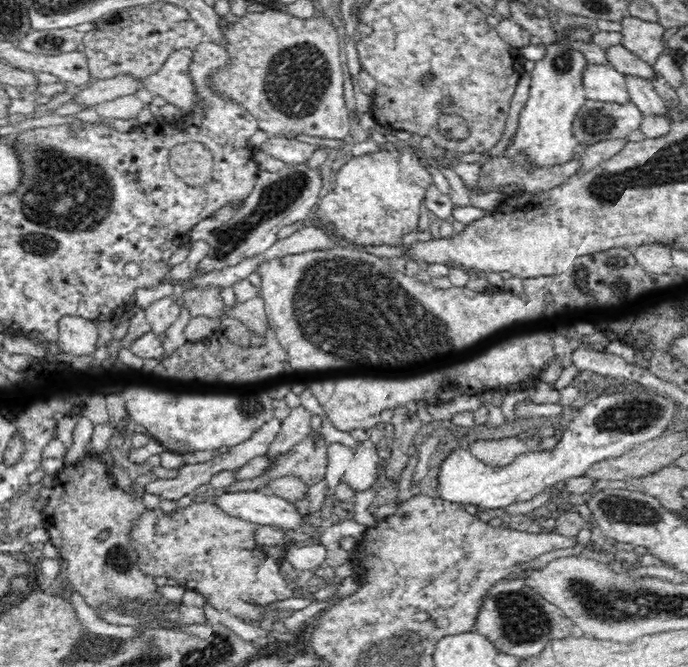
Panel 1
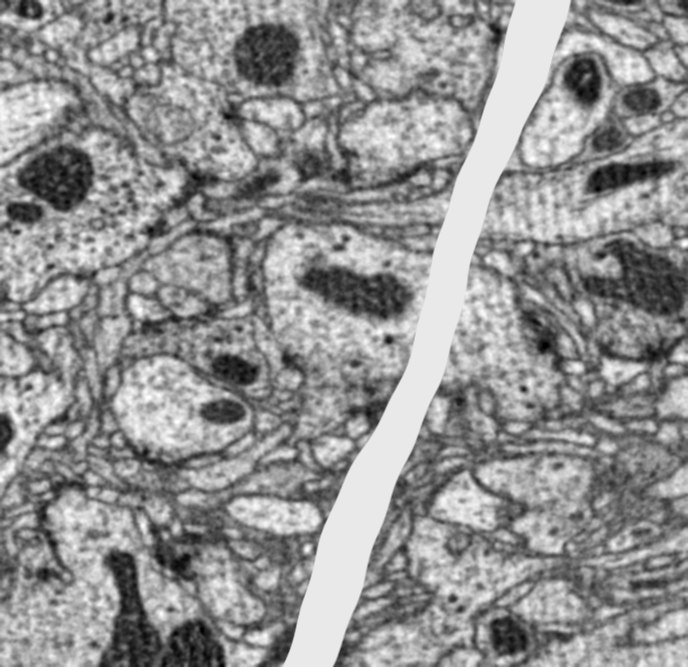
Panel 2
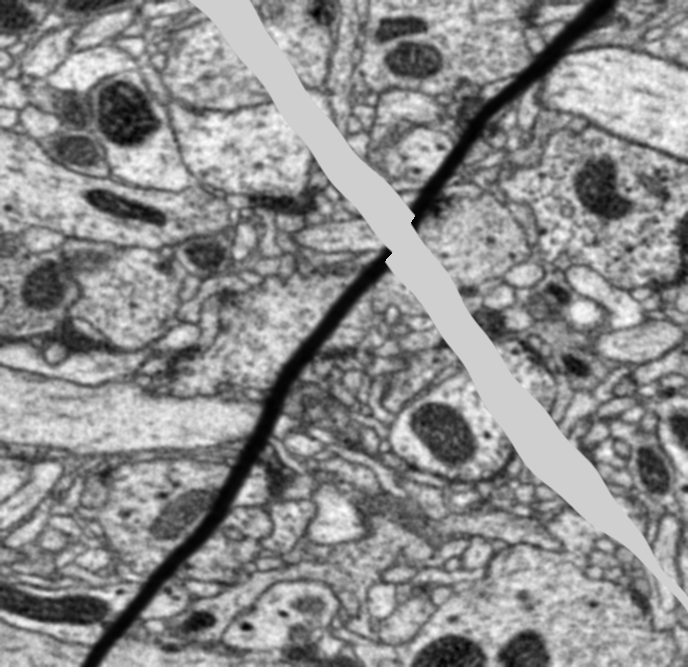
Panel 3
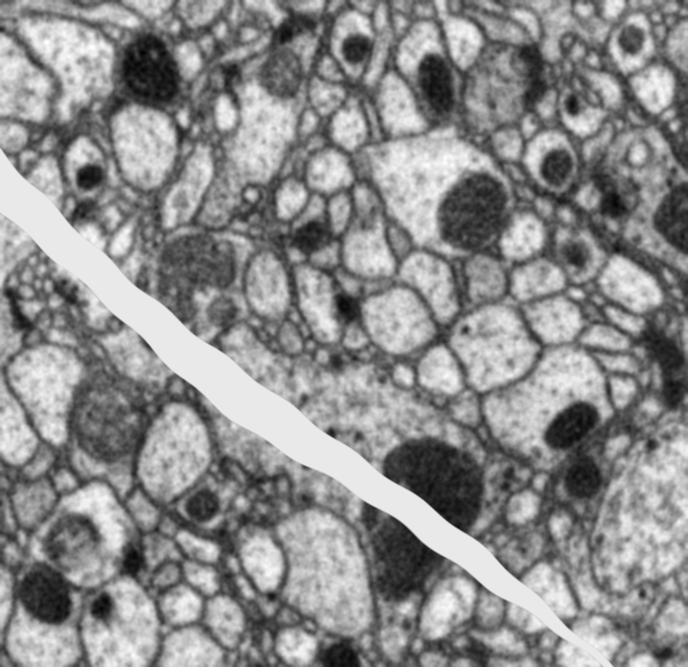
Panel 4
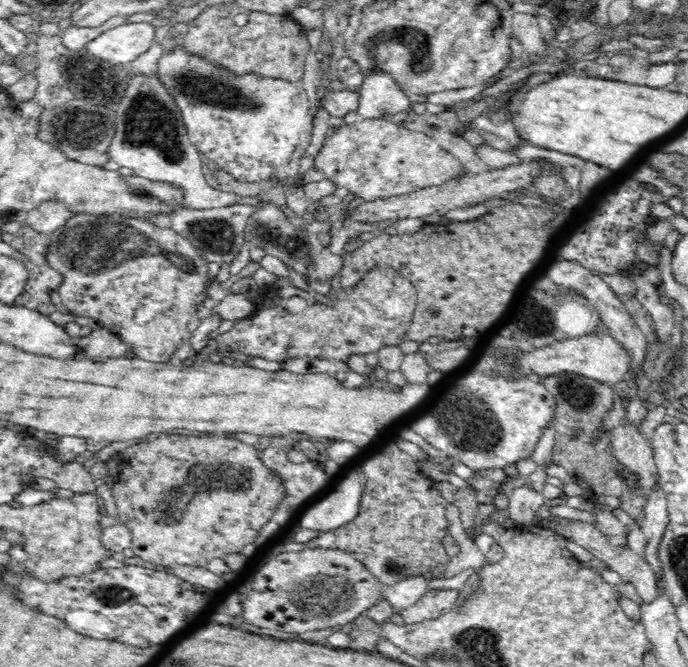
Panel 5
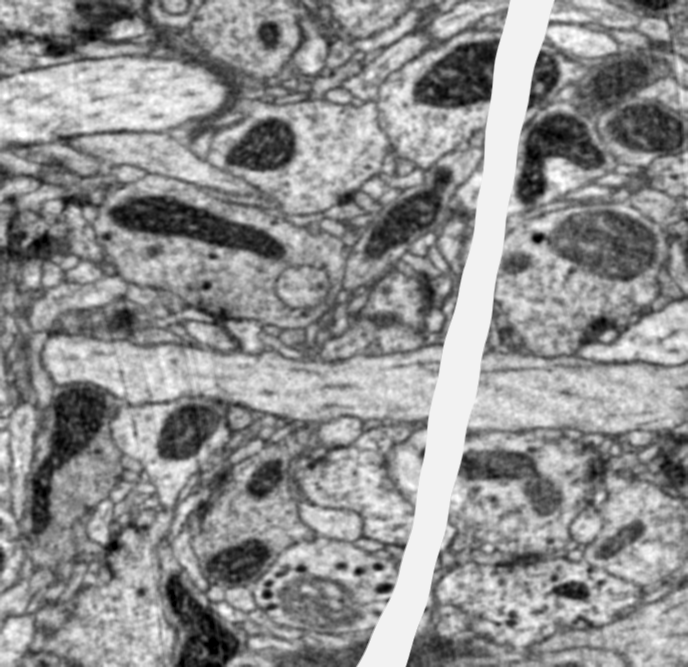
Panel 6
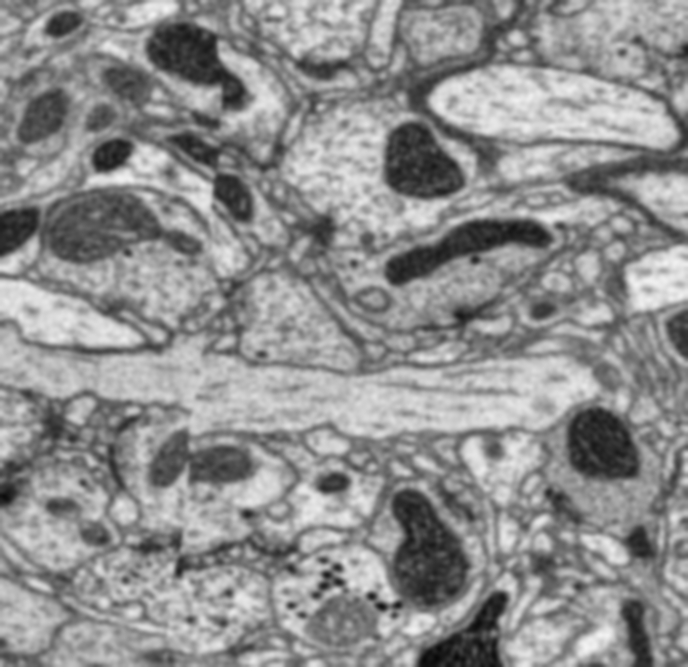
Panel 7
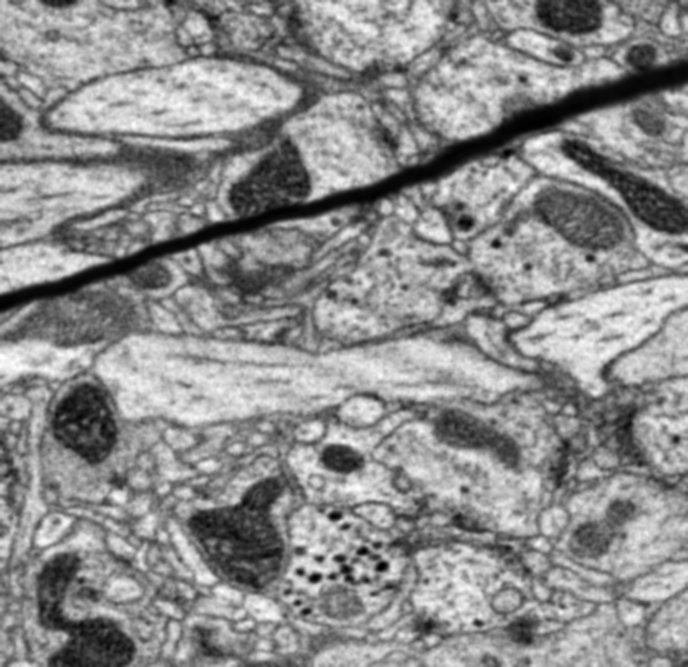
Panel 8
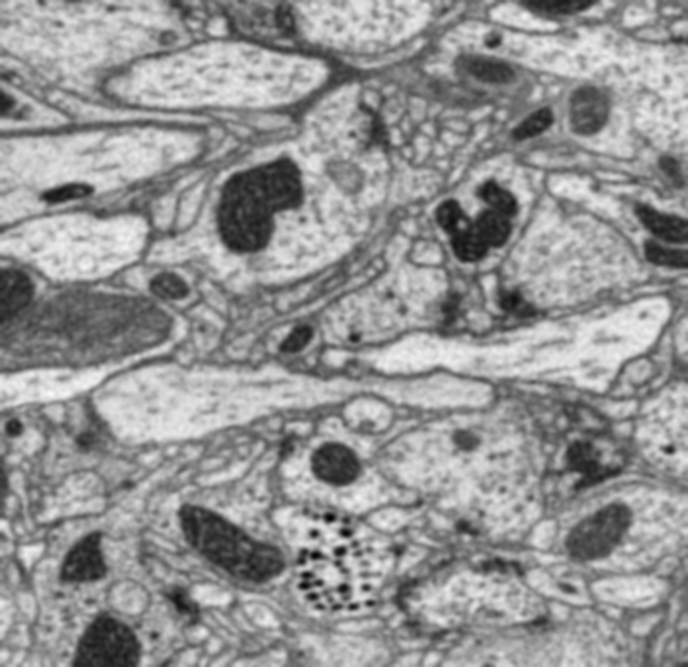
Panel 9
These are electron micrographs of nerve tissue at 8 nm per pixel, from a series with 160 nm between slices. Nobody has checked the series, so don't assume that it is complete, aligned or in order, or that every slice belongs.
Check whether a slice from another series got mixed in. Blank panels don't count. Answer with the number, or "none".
4

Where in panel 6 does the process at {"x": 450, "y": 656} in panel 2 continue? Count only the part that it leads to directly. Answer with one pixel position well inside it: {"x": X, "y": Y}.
{"x": 322, "y": 586}

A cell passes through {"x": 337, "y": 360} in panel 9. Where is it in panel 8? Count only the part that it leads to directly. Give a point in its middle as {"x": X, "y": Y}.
{"x": 582, "y": 336}

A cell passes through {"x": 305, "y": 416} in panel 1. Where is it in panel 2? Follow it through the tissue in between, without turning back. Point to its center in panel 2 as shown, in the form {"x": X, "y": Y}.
{"x": 218, "y": 477}

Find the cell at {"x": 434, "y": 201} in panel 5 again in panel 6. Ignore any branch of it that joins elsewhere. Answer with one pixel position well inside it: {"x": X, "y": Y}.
{"x": 159, "y": 155}

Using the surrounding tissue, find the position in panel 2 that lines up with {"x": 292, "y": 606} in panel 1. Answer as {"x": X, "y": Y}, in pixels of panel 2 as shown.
{"x": 271, "y": 620}

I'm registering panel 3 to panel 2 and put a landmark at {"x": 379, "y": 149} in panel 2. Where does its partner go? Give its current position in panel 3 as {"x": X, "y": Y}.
{"x": 290, "y": 176}

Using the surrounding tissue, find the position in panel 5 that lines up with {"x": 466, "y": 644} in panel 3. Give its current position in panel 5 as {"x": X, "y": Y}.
{"x": 491, "y": 625}

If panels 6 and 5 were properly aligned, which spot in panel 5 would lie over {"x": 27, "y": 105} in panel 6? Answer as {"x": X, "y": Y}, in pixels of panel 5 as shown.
{"x": 656, "y": 125}

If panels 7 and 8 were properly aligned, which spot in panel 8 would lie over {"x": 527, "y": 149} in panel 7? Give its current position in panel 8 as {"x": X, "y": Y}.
{"x": 165, "y": 154}

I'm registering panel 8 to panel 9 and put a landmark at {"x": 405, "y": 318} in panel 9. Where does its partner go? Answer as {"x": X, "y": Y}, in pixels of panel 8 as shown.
{"x": 399, "y": 300}

